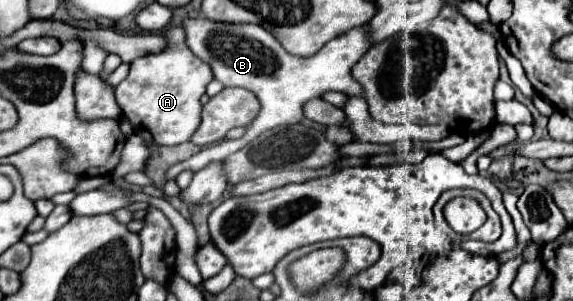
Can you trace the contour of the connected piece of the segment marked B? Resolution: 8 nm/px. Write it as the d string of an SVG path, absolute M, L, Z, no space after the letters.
M194 18L184 22L184 30L186 28L188 28L186 32L188 48L212 68L214 78L220 80L224 86L242 86L252 90L258 96L262 110L260 110L260 118L256 118L252 126L248 126L244 138L222 140L216 146L210 146L188 160L174 164L164 174L166 182L174 180L184 170L198 172L210 162L218 162L220 158L224 160L228 154L244 148L248 142L258 138L264 130L272 130L276 126L286 126L286 124L298 124L304 118L304 104L312 98L320 98L324 92L362 96L362 86L352 78L350 70L356 64L356 60L362 58L364 52L368 50L364 26L330 40L322 50L318 50L308 58L296 58L288 54L282 48L282 44L258 24L222 24L206 18Z

